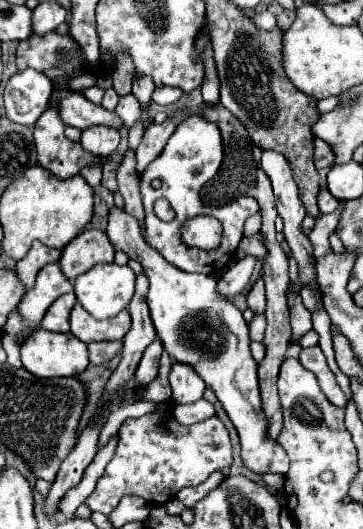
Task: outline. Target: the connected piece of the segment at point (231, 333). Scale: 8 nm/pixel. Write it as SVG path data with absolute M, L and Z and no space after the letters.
M113 208L109 214L107 236L115 250L125 252L129 258L139 260L147 278L149 294L147 304L157 336L163 340L165 352L183 364L191 364L199 372L201 380L211 388L217 400L223 404L229 420L241 438L241 458L245 466L257 474L263 472L289 472L289 458L285 450L267 438L267 418L261 410L259 384L257 384L257 362L251 356L249 324L243 314L233 306L231 300L219 300L215 296L217 280L213 276L189 274L173 264L167 264L163 256L145 244L139 224L127 212Z

